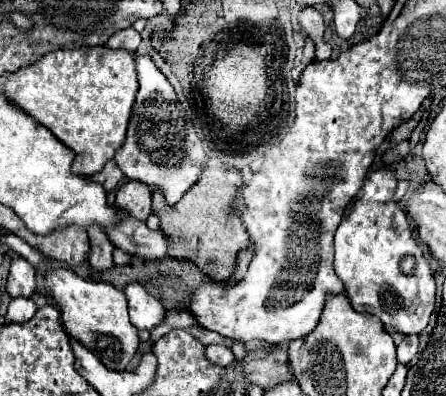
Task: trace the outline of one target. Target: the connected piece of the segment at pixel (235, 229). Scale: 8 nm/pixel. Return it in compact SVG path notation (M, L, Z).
M208 169L208 175L202 175L200 181L174 207L166 205L166 201L162 199L162 191L154 191L152 193L152 213L156 211L156 217L160 219L160 231L170 241L168 255L172 255L174 259L192 261L194 265L198 265L198 269L206 277L210 275L210 279L214 279L214 281L228 281L234 275L238 253L242 249L250 247L250 237L248 237L246 229L242 227L240 217L234 211L234 199L244 185L246 183L244 183L240 171L210 171Z

